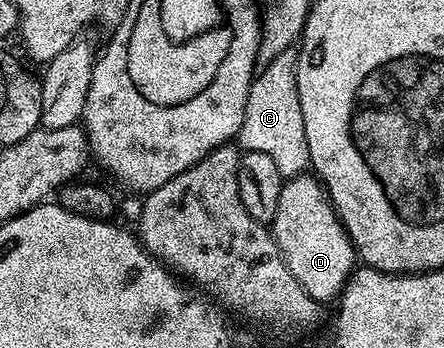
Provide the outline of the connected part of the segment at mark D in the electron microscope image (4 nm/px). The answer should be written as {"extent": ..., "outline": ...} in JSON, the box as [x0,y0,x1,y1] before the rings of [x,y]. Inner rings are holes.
{"extent":[271,175,355,302],"outline":[[[297,175],[282,183],[271,231],[287,270],[295,274],[306,294],[318,302],[336,301],[355,271],[355,253],[337,217],[337,209],[329,203],[324,187],[312,175]]]}

